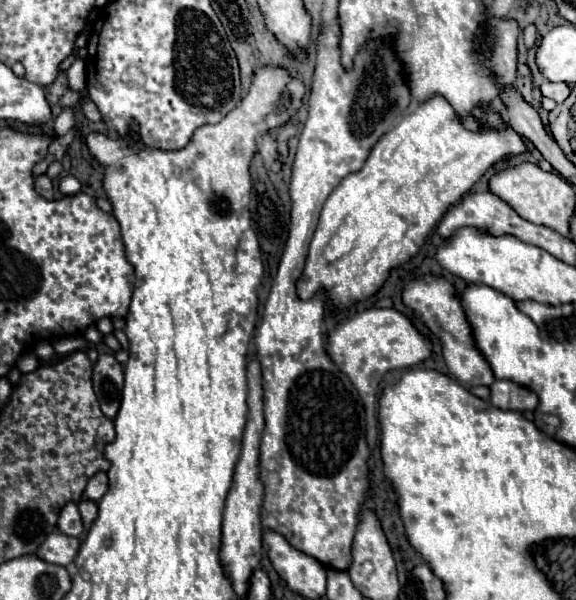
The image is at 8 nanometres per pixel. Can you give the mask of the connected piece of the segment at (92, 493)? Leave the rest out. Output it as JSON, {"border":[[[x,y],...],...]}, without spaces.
{"border":[[[98,471],[94,477],[90,477],[90,481],[82,493],[82,499],[98,501],[102,497],[102,493],[106,493],[106,473]]]}

